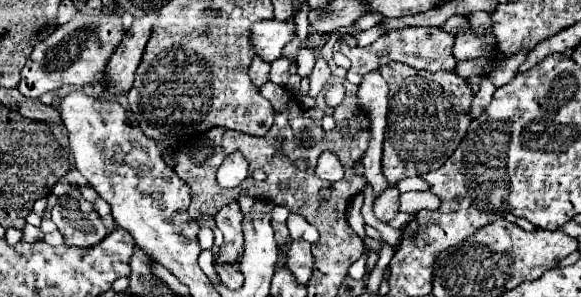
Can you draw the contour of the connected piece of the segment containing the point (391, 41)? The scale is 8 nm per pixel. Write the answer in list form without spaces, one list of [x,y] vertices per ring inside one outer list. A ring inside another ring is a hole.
[[[400,28],[400,30],[390,30],[388,34],[384,34],[380,40],[376,40],[374,44],[366,46],[366,48],[348,48],[346,42],[342,42],[342,52],[350,58],[352,66],[348,70],[348,82],[352,84],[360,84],[362,76],[370,70],[376,70],[378,66],[386,64],[386,62],[404,62],[408,66],[414,66],[418,70],[454,70],[456,60],[452,56],[452,46],[454,46],[454,36],[440,30],[440,28]]]

